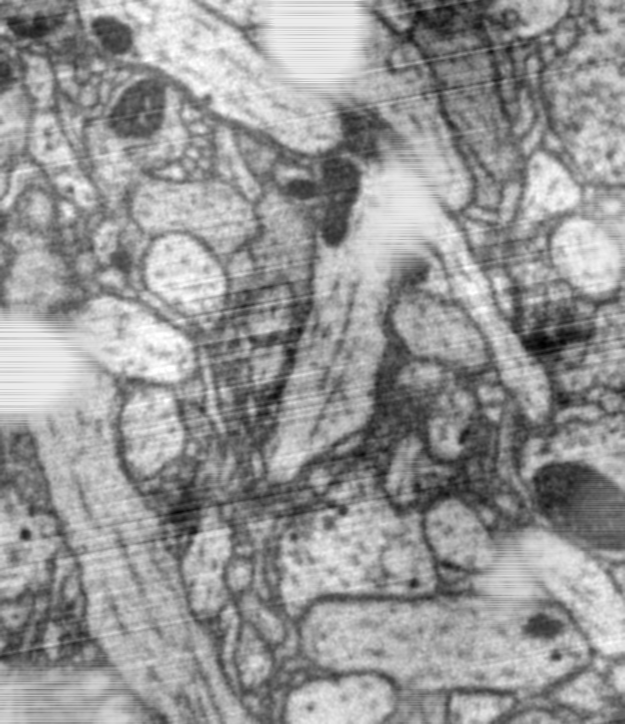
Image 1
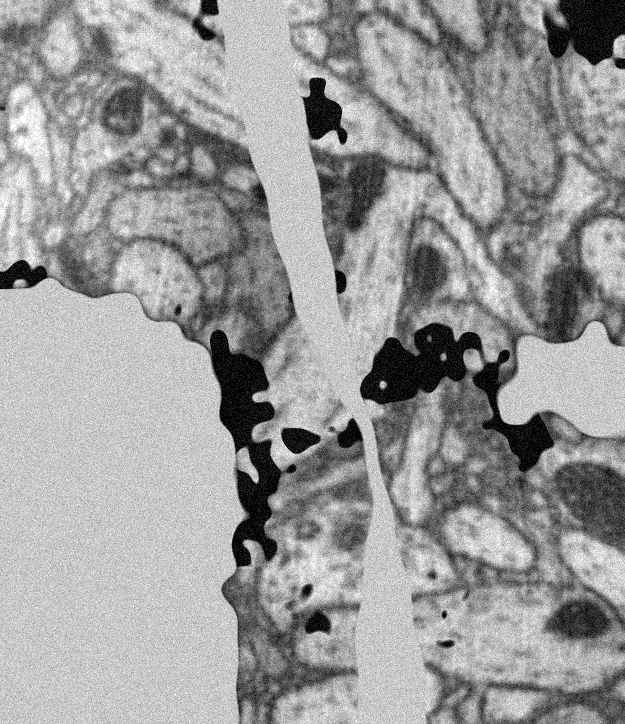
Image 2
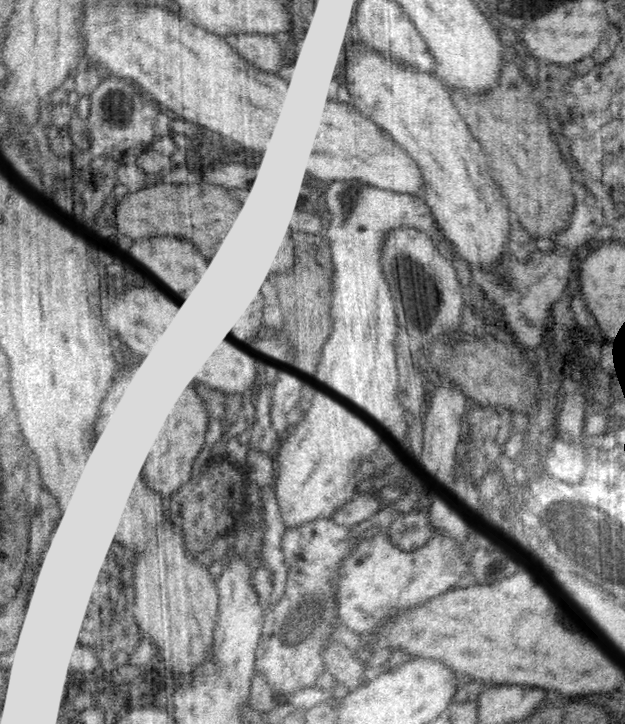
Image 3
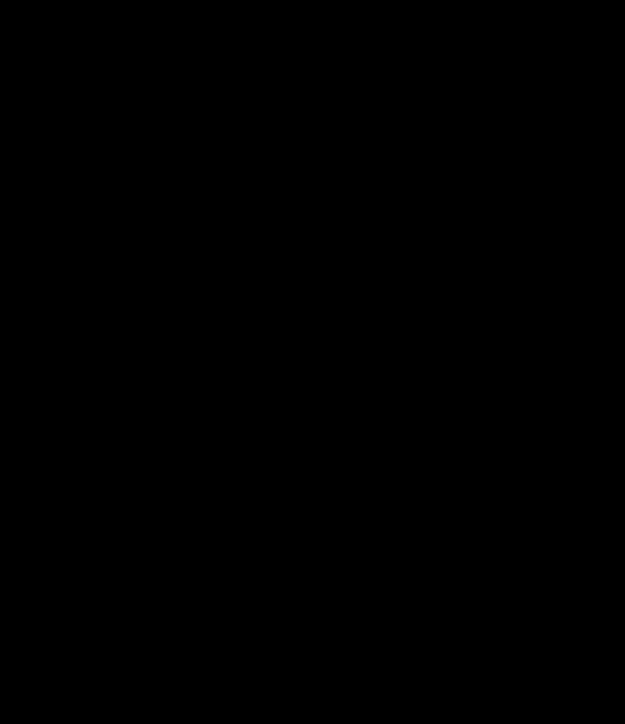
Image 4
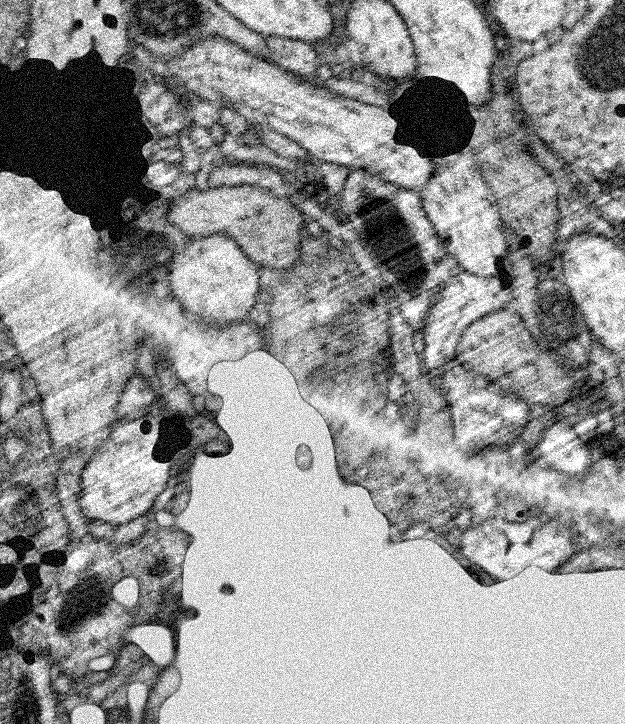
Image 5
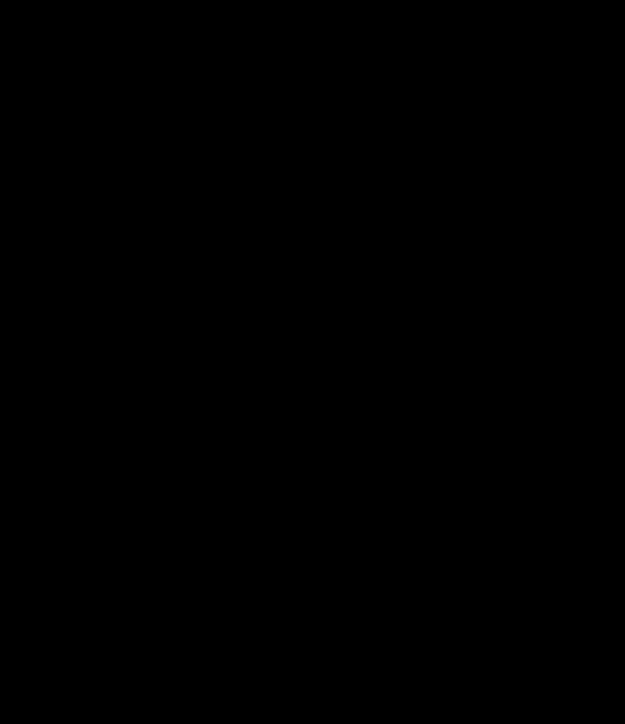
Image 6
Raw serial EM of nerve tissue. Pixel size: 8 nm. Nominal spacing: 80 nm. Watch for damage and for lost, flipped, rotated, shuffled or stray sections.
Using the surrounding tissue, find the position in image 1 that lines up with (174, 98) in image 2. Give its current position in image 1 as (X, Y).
(203, 93)

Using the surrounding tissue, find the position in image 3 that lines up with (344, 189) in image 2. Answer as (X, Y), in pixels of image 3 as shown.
(327, 207)

